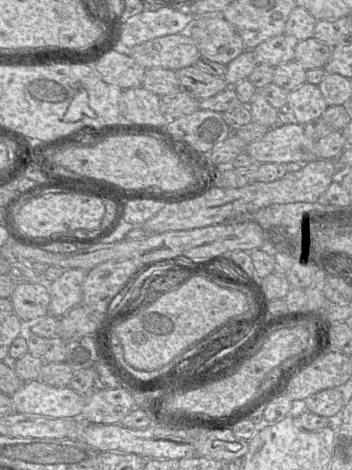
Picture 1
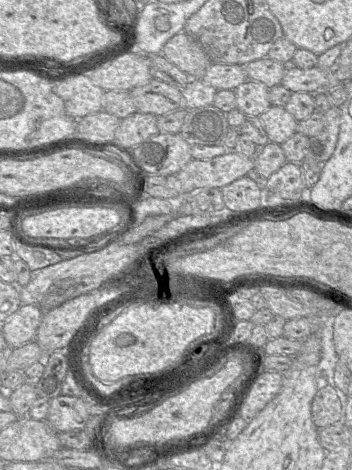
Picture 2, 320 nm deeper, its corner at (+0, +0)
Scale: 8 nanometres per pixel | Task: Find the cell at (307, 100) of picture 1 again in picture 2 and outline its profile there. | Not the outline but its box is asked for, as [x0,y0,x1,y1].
[259,105,298,144]

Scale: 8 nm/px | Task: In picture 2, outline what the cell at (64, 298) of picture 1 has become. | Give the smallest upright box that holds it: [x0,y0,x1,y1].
[2,305,43,349]

